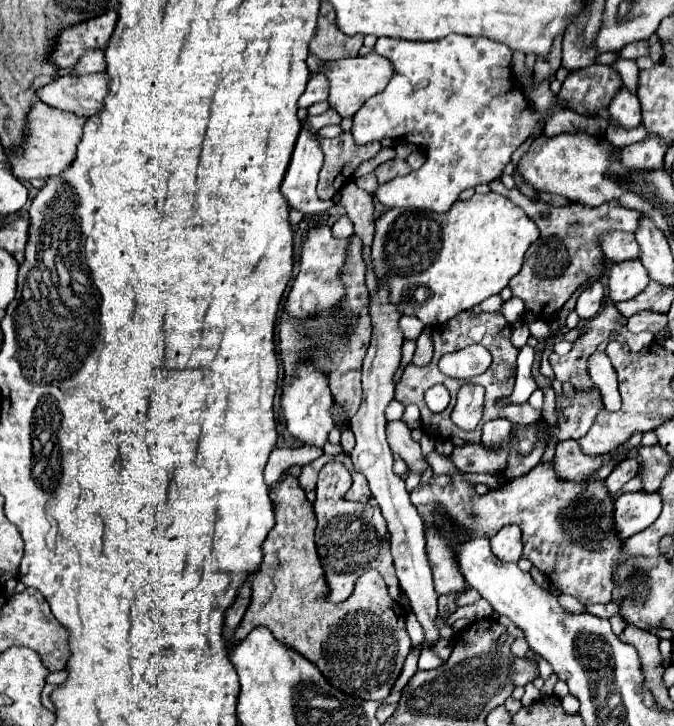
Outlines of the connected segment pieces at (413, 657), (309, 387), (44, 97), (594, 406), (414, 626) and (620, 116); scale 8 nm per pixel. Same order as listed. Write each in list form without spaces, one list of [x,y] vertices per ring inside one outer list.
[[[418,650],[414,652],[414,654],[408,654],[408,658],[406,658],[406,662],[404,662],[404,666],[402,666],[402,672],[400,672],[400,676],[398,676],[398,680],[394,682],[394,686],[392,686],[392,690],[390,690],[390,694],[396,694],[396,692],[400,692],[404,686],[406,686],[406,682],[412,678],[412,674],[418,670],[416,668],[416,660],[418,660]]]
[[[300,366],[296,370],[296,378],[292,380],[292,384],[288,384],[288,388],[284,388],[284,396],[282,396],[282,404],[284,404],[282,408],[288,420],[288,432],[308,446],[324,448],[324,444],[328,442],[328,434],[334,428],[332,410],[330,410],[332,402],[334,400],[330,396],[326,376],[312,366]]]
[[[88,74],[88,76],[60,76],[52,84],[38,90],[38,98],[54,108],[74,112],[78,116],[92,116],[104,108],[104,96],[108,94],[108,74]]]
[[[576,392],[574,398],[570,400],[560,400],[560,410],[562,414],[558,416],[558,430],[554,436],[558,440],[568,440],[568,438],[582,438],[588,428],[592,428],[598,412],[602,410],[602,396],[600,392]]]
[[[408,612],[408,616],[406,616],[406,630],[408,630],[408,636],[413,646],[419,646],[423,642],[424,630],[422,630],[422,624],[418,622],[414,612]]]
[[[622,88],[610,108],[610,122],[626,128],[626,130],[632,130],[632,128],[638,128],[642,124],[642,114],[640,114],[640,102],[634,94],[630,94],[626,88]]]

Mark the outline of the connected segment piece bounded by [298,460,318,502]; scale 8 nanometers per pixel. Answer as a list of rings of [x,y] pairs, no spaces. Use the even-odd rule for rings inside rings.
[[[310,462],[302,468],[302,474],[300,474],[300,484],[306,492],[306,498],[312,502],[314,500],[314,488],[316,488],[316,478],[318,478],[318,462]]]

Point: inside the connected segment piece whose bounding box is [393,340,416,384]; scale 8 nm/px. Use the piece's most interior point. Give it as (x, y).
(408, 348)

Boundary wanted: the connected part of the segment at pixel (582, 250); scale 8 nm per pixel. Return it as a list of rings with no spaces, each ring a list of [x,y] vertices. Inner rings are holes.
[[[500,180],[490,182],[490,189],[516,202],[536,222],[540,230],[540,238],[530,244],[522,270],[510,280],[510,288],[512,294],[522,298],[526,308],[532,308],[532,312],[542,320],[554,318],[574,294],[574,290],[602,270],[598,246],[600,234],[614,230],[636,232],[640,218],[638,212],[620,206],[618,200],[608,200],[608,204],[602,204],[598,208],[588,208],[578,202],[566,206],[548,206],[538,200],[528,200],[518,188],[506,190]]]

